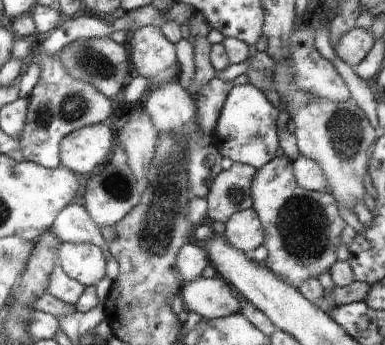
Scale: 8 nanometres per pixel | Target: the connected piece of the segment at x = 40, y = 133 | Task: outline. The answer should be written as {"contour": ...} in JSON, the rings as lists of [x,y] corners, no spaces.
{"contour":[[[34,48],[32,62],[40,66],[40,77],[30,94],[28,123],[19,140],[24,158],[48,169],[59,167],[59,142],[87,124],[103,122],[113,112],[109,97],[100,93],[89,81],[71,75],[63,66],[59,52],[40,57],[38,48]]]}

